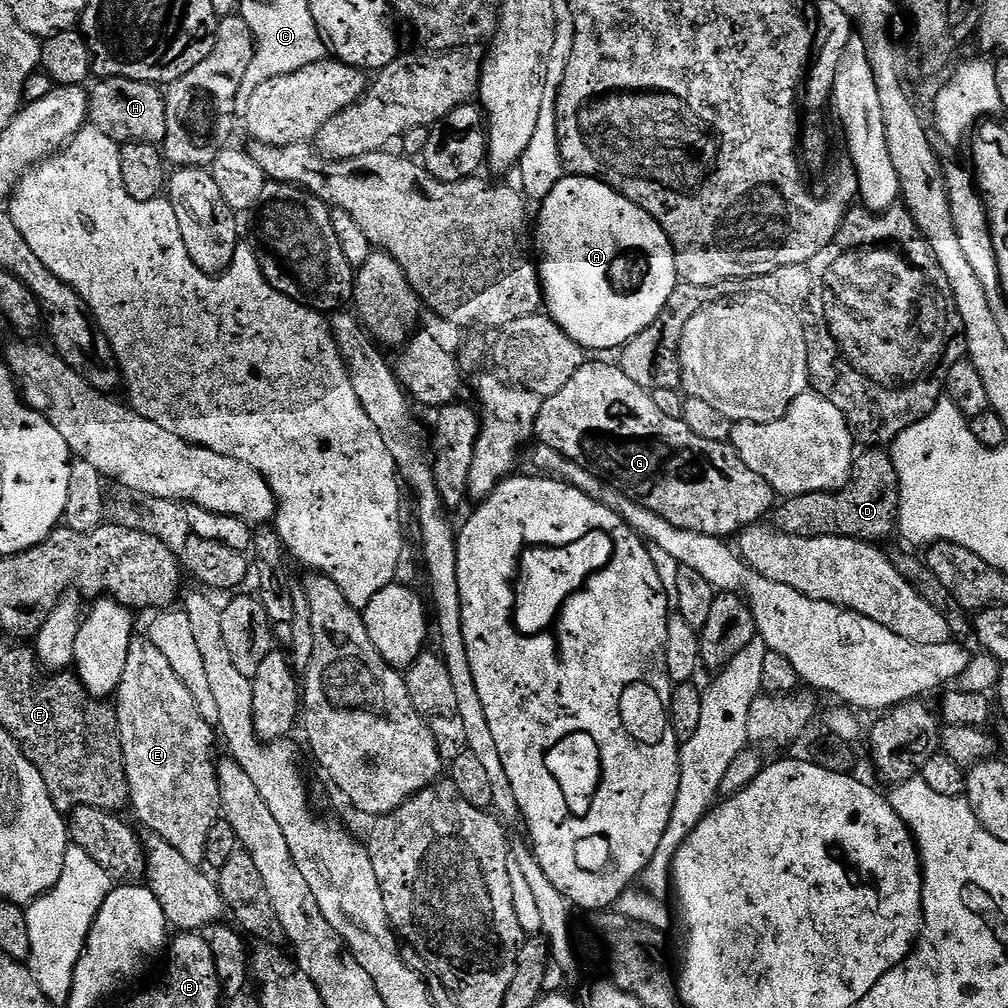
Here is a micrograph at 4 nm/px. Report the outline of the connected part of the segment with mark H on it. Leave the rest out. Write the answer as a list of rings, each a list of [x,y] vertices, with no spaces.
[[[104,78],[90,88],[88,117],[91,127],[102,130],[111,140],[125,144],[163,145],[166,138],[165,93],[157,85],[130,78]]]

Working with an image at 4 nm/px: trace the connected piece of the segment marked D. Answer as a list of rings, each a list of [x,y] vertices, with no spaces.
[[[880,446],[869,447],[865,452],[868,452],[865,456],[857,455],[853,459],[852,477],[837,492],[815,492],[787,497],[783,501],[784,505],[775,509],[775,527],[786,536],[845,536],[869,542],[881,542],[880,540],[886,539],[891,532],[895,533],[898,528],[900,490],[891,455]]]

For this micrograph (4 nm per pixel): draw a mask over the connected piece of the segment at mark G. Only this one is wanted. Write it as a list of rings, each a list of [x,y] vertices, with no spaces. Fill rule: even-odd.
[[[585,362],[578,374],[574,374],[574,378],[558,390],[558,394],[547,397],[541,403],[540,413],[536,415],[535,439],[570,462],[591,469],[610,482],[616,491],[624,493],[646,510],[652,510],[658,518],[664,518],[678,530],[732,538],[745,528],[761,523],[765,519],[763,516],[768,511],[769,515],[774,508],[774,493],[766,478],[762,478],[762,474],[754,474],[754,470],[742,462],[731,443],[707,441],[694,434],[683,418],[676,417],[675,420],[667,416],[652,398],[651,391],[638,386],[615,363]]]

